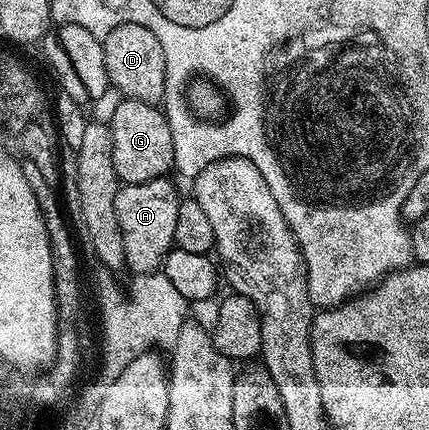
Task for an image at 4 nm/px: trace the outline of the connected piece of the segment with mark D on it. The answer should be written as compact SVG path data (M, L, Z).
M118 23L116 29L112 29L112 33L102 39L102 48L104 69L108 69L108 81L115 92L119 91L119 96L155 105L163 102L168 91L166 58L152 29L144 29L144 25Z

